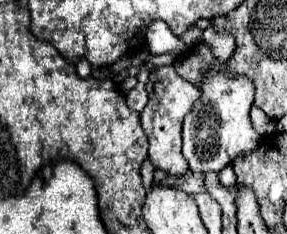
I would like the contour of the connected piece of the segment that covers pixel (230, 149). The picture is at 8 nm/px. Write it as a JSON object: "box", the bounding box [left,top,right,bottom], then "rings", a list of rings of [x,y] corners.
{"box":[182,26,262,172],"rings":[[[208,26],[203,31],[203,40],[206,40],[206,44],[210,44],[210,48],[214,50],[216,60],[212,72],[204,80],[200,100],[194,104],[192,112],[184,118],[182,154],[188,160],[192,172],[220,172],[234,158],[254,152],[262,136],[254,132],[248,116],[254,100],[254,84],[246,76],[230,78],[222,72],[226,60],[234,52],[234,38],[230,34],[218,34],[214,32],[212,26]]]}

